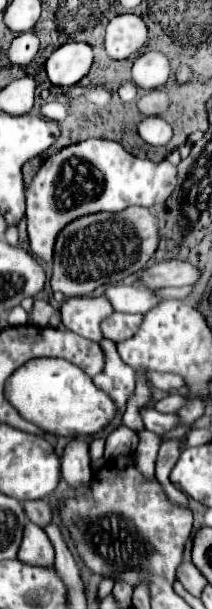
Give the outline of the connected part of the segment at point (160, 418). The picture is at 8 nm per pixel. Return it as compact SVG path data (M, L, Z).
M144 405L140 409L140 415L144 419L144 427L148 431L154 431L158 437L162 437L166 431L170 431L178 423L176 415L162 415L162 413L158 413L156 409L152 409L148 405Z

